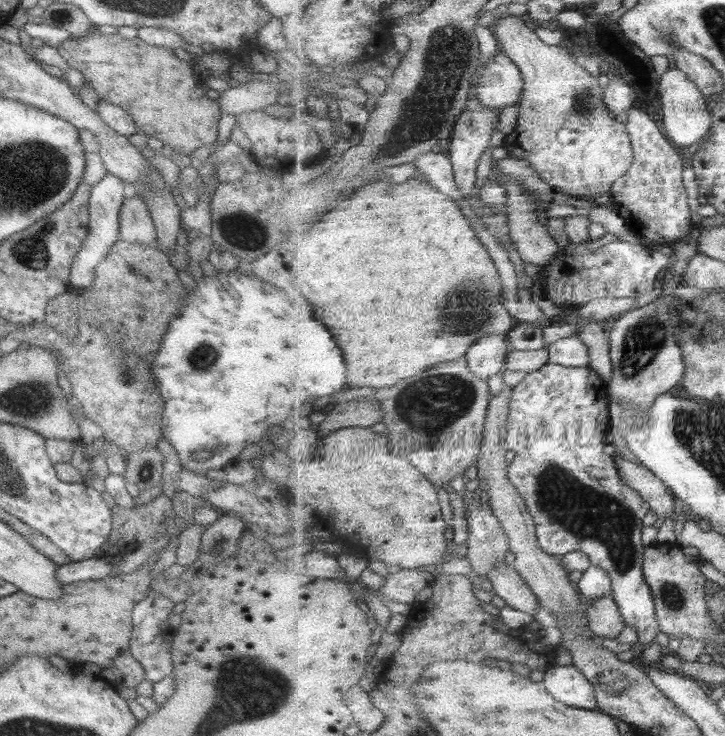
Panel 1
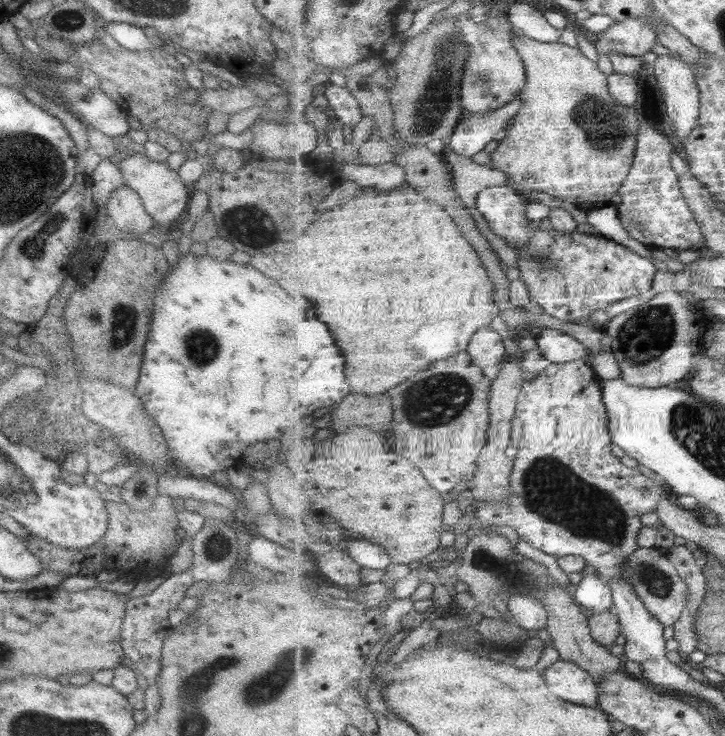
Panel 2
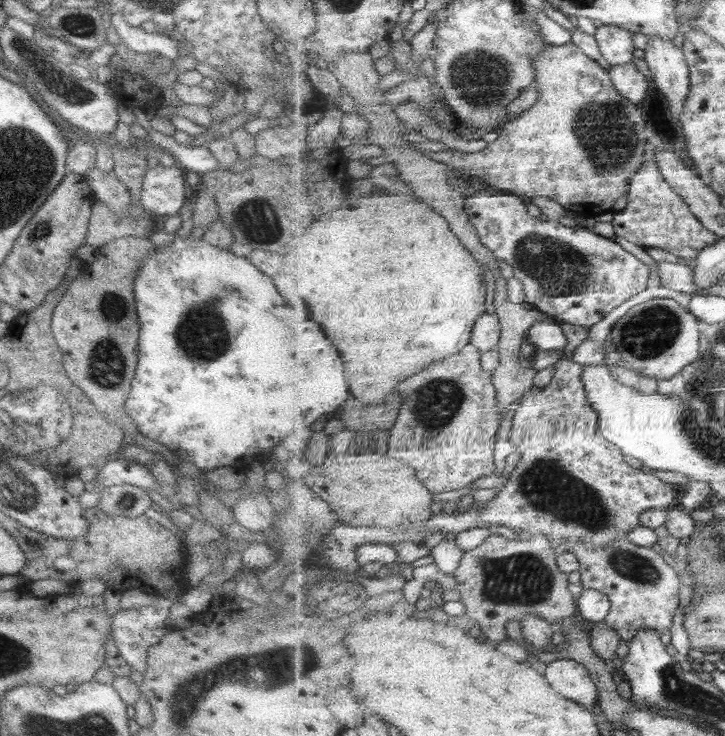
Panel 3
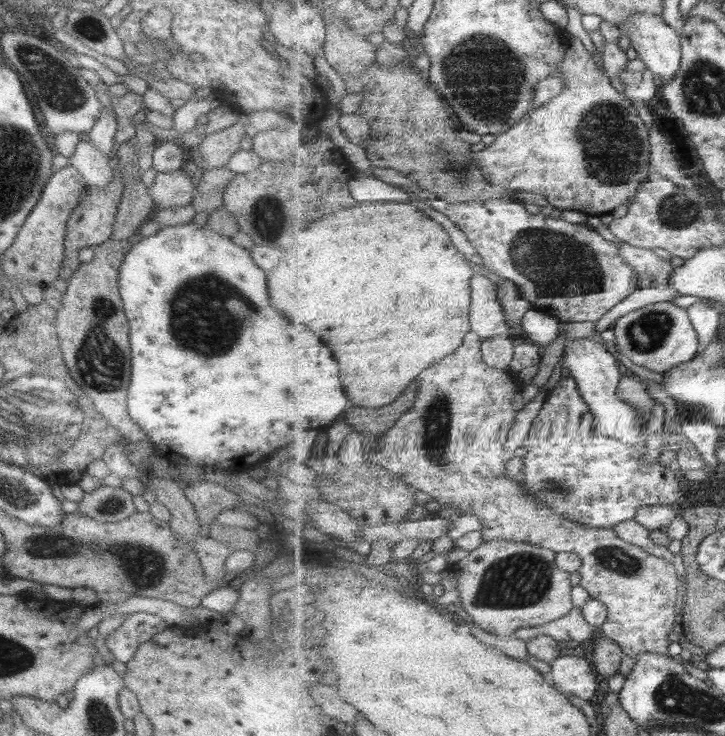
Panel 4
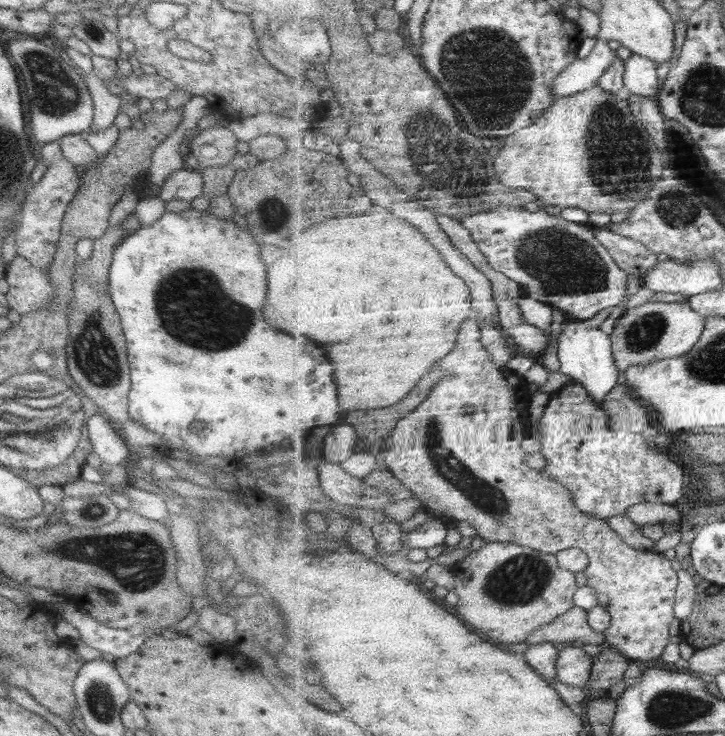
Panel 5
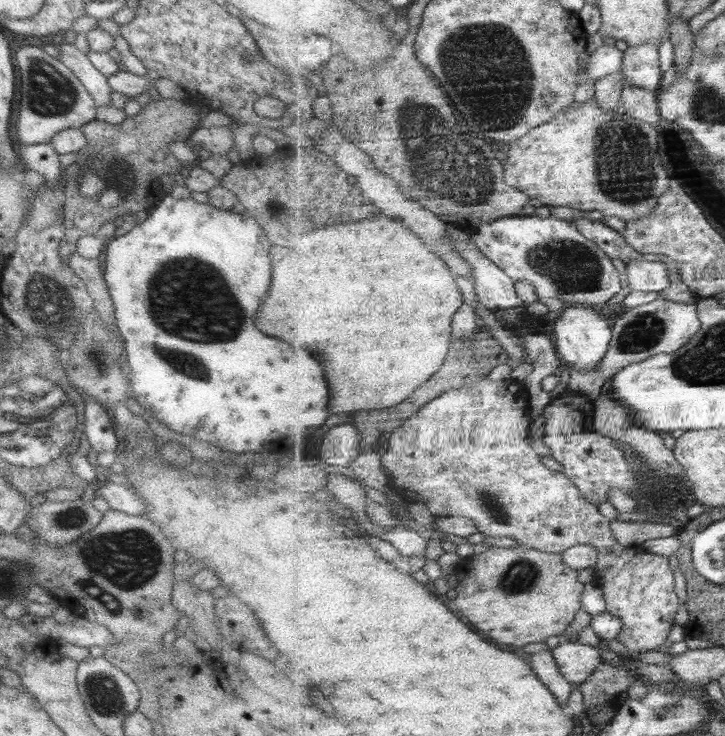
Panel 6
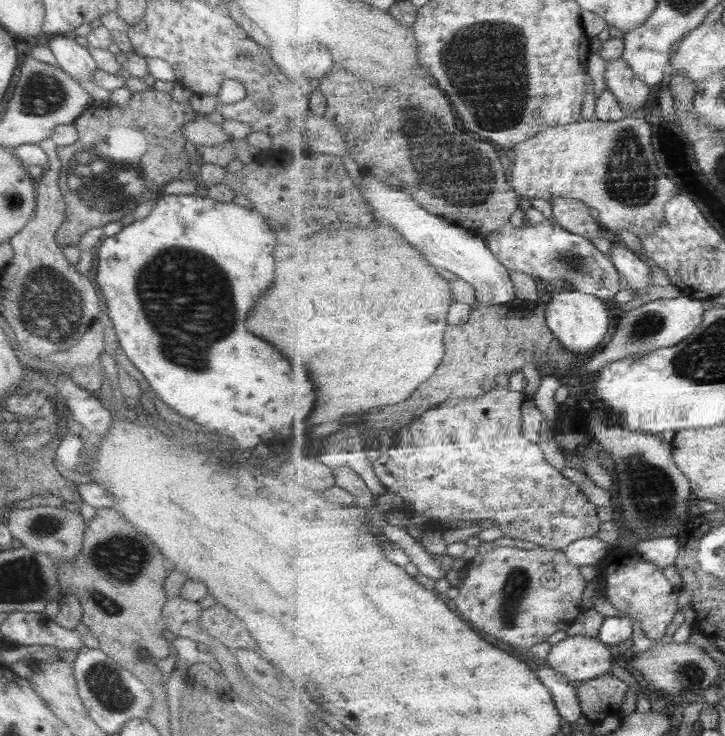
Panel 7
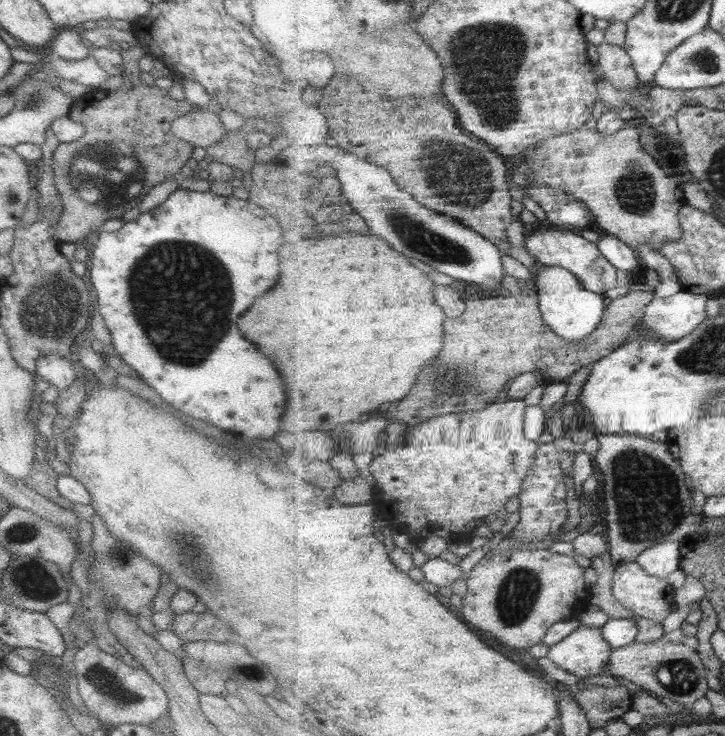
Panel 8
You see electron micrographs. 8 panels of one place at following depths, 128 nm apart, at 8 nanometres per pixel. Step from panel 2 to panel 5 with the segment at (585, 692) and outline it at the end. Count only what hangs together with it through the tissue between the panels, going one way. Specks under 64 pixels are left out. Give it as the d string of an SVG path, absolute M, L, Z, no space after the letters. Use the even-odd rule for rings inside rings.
M568 647L561 651L559 658L560 681L585 690L592 680L594 665L594 656L588 654L582 647Z

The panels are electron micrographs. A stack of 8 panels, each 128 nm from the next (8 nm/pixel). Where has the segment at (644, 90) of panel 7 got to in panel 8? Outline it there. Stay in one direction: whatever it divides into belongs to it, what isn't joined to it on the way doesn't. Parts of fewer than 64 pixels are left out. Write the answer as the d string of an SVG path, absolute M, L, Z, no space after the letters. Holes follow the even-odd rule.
M603 42L598 46L598 52L603 74L618 90L638 90L642 86L635 63L626 48Z

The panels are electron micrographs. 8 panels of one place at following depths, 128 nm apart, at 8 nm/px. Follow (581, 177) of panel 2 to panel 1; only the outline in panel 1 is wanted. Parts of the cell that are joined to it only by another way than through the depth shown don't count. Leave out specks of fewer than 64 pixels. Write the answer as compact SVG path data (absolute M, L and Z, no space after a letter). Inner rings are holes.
M507 17L493 25L501 48L521 68L526 80L525 92L520 104L520 115L515 131L508 135L505 148L509 156L529 161L544 182L554 184L554 192L577 196L580 199L595 200L596 194L611 193L614 185L626 176L635 163L633 138L626 120L610 110L606 102L606 89L598 77L592 76L570 45L550 46L540 39L536 29L523 17Z

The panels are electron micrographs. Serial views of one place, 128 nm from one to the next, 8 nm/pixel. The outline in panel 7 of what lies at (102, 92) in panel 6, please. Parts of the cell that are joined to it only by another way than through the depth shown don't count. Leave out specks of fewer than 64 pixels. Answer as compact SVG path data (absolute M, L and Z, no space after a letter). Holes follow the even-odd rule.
M65 36L54 38L48 47L56 57L57 67L63 69L70 77L84 82L93 82L97 63L87 48L78 44L76 40L65 38Z

